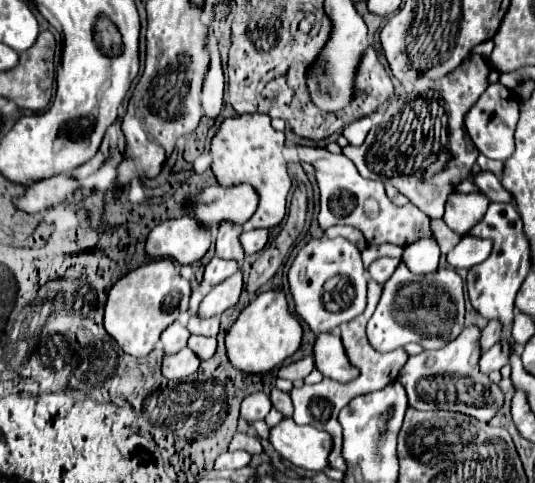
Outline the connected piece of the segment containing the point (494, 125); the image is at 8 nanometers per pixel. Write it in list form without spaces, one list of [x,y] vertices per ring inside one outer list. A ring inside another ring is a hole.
[[[500,82],[490,84],[480,100],[466,112],[464,124],[468,130],[468,136],[476,144],[476,148],[494,160],[506,160],[514,154],[514,128],[518,122],[518,98],[512,90],[502,86]]]

